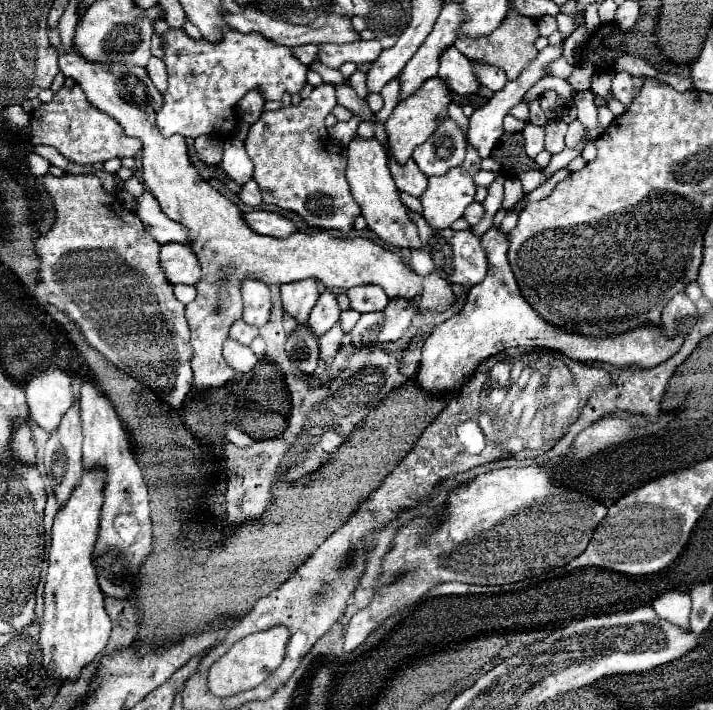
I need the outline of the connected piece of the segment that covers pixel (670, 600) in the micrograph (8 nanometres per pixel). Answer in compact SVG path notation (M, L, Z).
M669 590L665 594L661 594L655 602L653 602L655 612L669 620L675 626L681 626L683 630L689 630L689 612L691 612L691 598L687 592L681 590Z

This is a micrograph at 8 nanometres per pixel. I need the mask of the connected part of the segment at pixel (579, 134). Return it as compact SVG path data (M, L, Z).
M573 120L573 122L569 124L569 128L567 128L565 144L567 144L569 148L573 148L573 146L577 146L581 140L583 140L583 124L581 124L579 120Z

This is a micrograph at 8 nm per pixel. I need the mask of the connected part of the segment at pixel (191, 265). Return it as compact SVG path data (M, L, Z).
M181 244L161 246L161 264L167 280L171 284L197 286L201 278L201 266L195 254Z

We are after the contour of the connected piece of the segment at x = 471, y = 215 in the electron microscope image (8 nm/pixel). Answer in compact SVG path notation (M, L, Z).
M473 202L471 206L467 206L467 210L465 210L465 214L463 214L463 218L465 218L471 226L475 226L475 224L481 220L481 216L483 216L483 206L477 204L477 202Z

